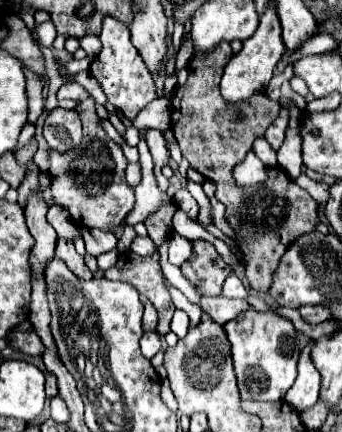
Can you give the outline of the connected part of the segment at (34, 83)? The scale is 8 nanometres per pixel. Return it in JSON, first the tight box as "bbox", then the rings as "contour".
{"bbox":[23,67,45,123],"contour":[[[23,67],[23,73],[25,73],[25,79],[27,79],[27,101],[29,101],[27,123],[37,123],[37,119],[43,113],[43,103],[45,103],[45,99],[43,99],[43,81],[35,71],[31,71],[27,67]]]}

